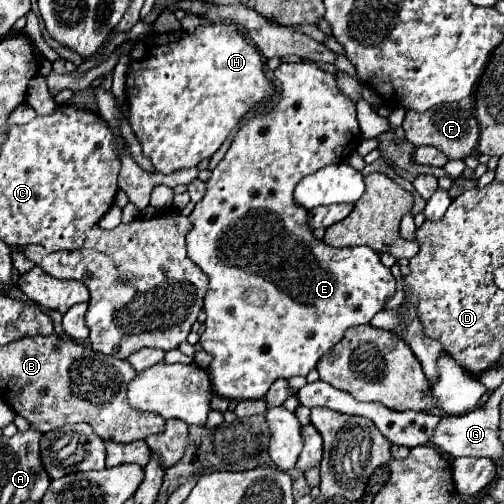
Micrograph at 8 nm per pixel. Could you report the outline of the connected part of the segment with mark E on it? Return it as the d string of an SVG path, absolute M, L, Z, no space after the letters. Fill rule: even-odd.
M282 62L274 70L274 80L280 88L276 106L272 106L268 112L256 114L254 118L246 120L246 124L238 130L238 134L236 134L230 150L226 152L224 160L212 170L212 178L206 182L206 196L196 204L194 212L190 214L190 220L192 220L194 228L186 236L188 238L188 256L202 268L202 272L210 280L210 288L208 288L206 298L204 298L204 312L206 312L204 326L206 326L206 330L200 336L200 344L204 346L204 350L208 354L214 356L212 364L208 366L208 372L212 376L212 386L214 386L216 394L220 394L224 398L230 398L230 400L264 398L274 380L306 376L310 370L316 368L316 362L322 358L322 354L326 354L334 344L340 342L346 328L358 326L358 324L370 324L374 314L378 314L382 310L384 302L388 298L392 298L394 290L396 290L396 280L394 280L390 268L386 268L380 262L378 254L372 248L368 248L368 246L330 248L322 240L316 240L312 236L310 226L308 226L308 210L304 210L304 206L294 202L294 188L304 176L312 174L312 172L316 172L316 170L320 170L328 164L338 164L338 162L346 160L360 146L362 134L360 134L358 120L356 120L356 102L352 102L348 96L344 96L340 92L334 74L322 70L314 62L298 62L298 64Z

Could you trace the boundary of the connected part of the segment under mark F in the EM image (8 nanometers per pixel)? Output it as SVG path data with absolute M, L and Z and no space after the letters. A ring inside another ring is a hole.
M444 104L444 106L434 106L432 110L426 112L414 112L414 116L406 116L402 122L402 128L406 132L408 142L412 142L416 148L418 146L434 146L440 152L444 152L450 160L454 158L464 158L468 156L476 144L478 144L478 120L470 110L460 108L458 104Z

